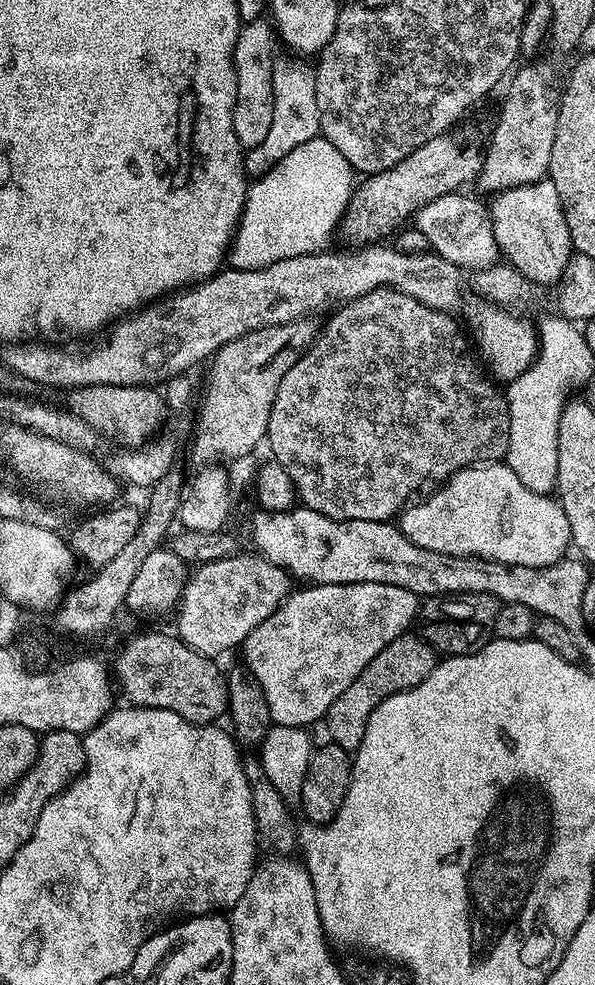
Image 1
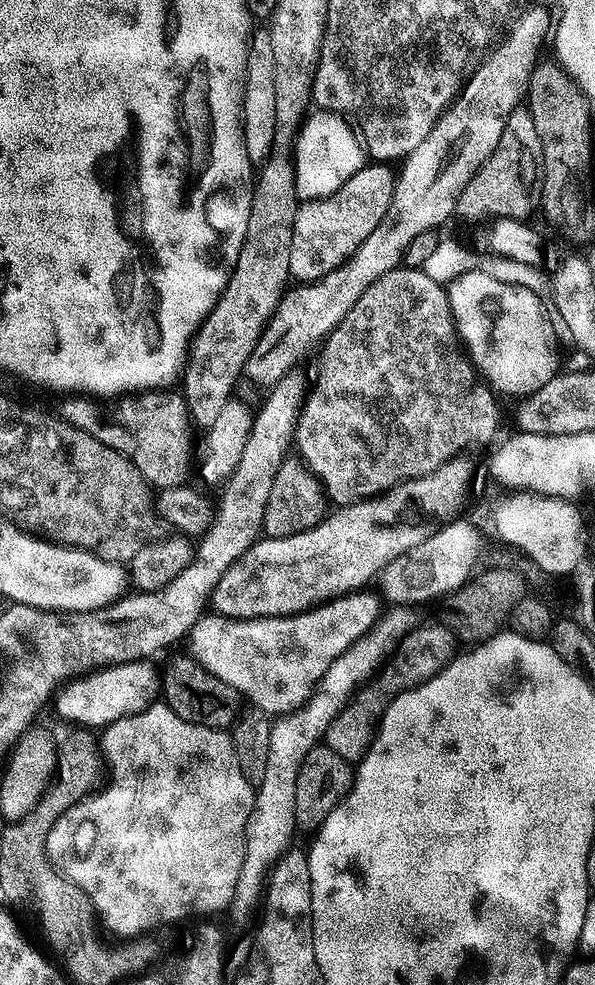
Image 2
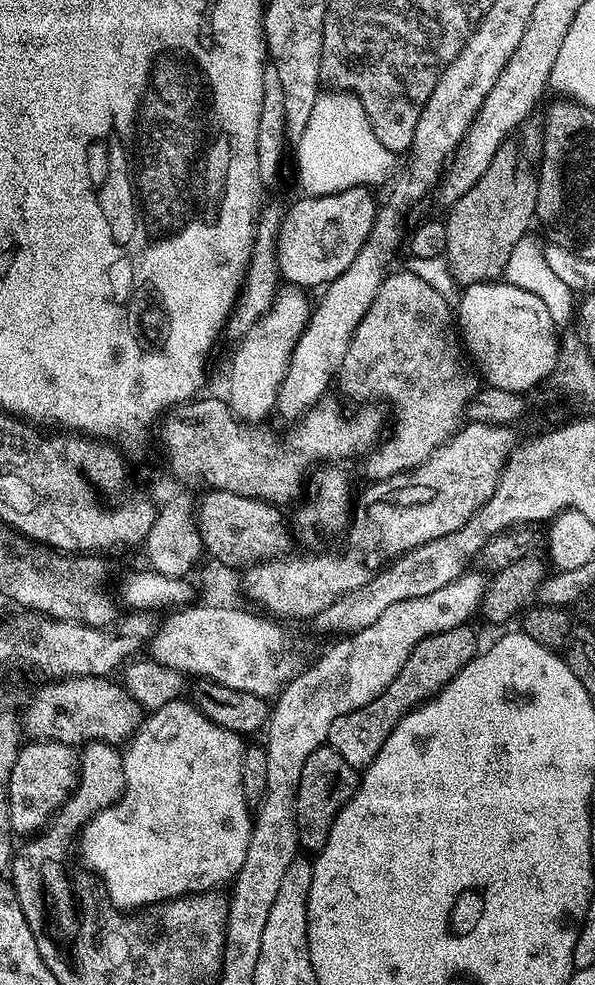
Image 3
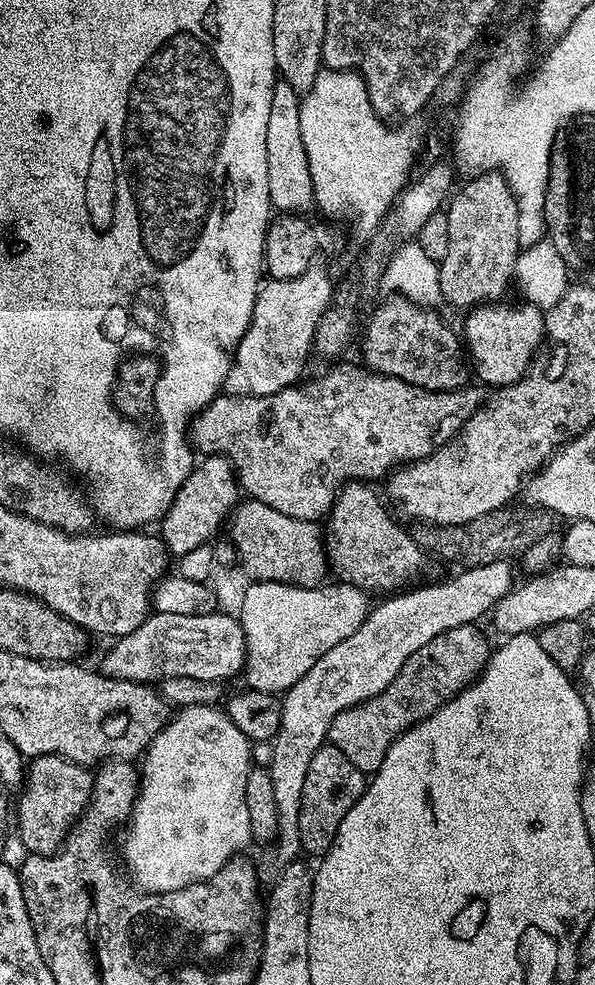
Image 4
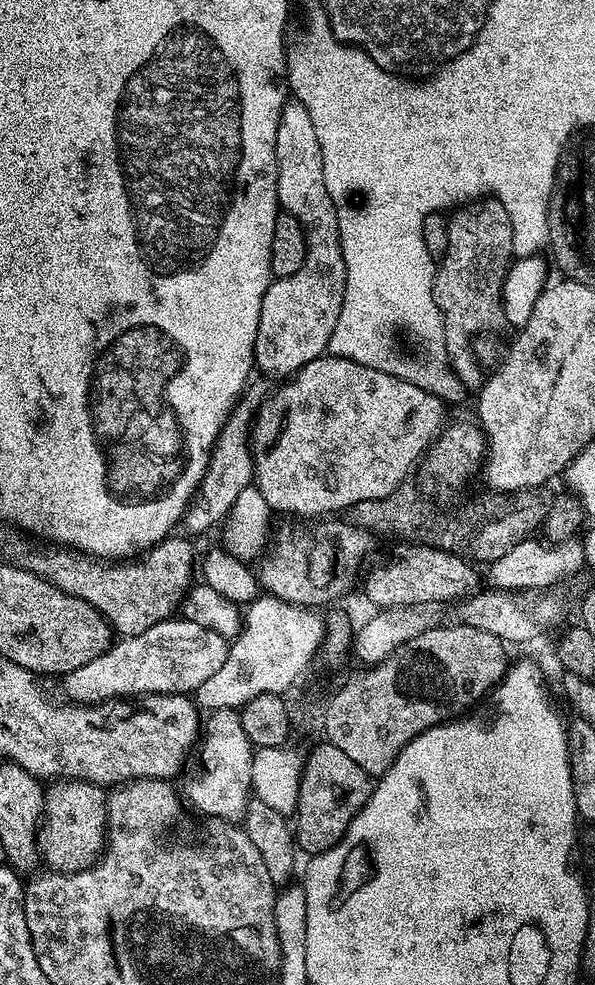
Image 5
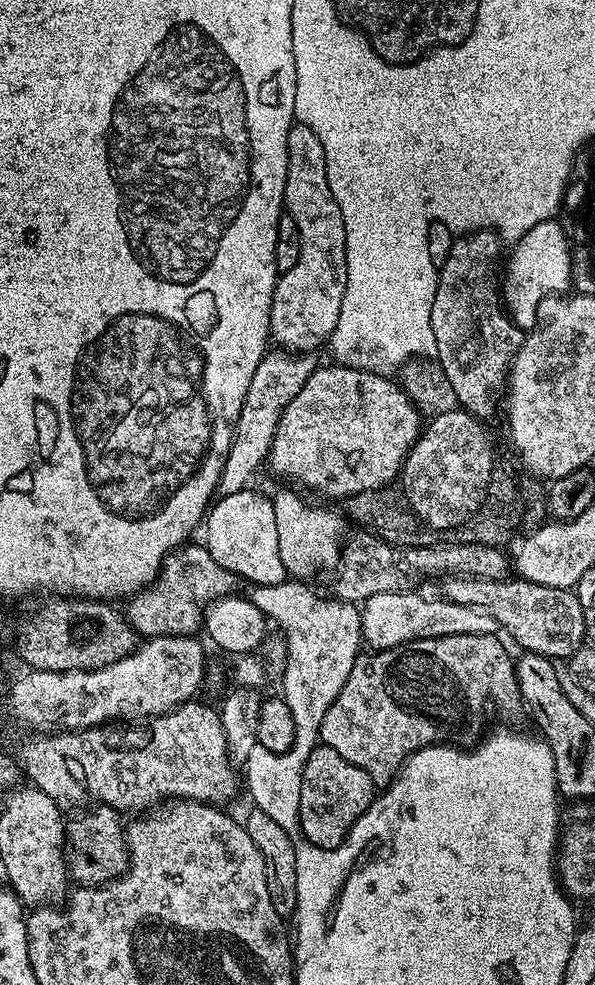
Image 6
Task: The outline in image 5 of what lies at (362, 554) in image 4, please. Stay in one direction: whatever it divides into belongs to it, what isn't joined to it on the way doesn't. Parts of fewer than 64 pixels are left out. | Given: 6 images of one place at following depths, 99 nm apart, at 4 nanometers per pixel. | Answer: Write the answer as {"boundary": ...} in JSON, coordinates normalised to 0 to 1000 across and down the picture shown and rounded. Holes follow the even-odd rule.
{"boundary":[[[672,550],[664,554],[666,561],[649,565],[645,573],[629,574],[612,589],[612,605],[622,612],[634,613],[634,618],[719,615],[713,613],[766,608],[771,610],[808,596],[808,582],[805,585],[793,578],[795,574],[775,564],[694,551]]]}

